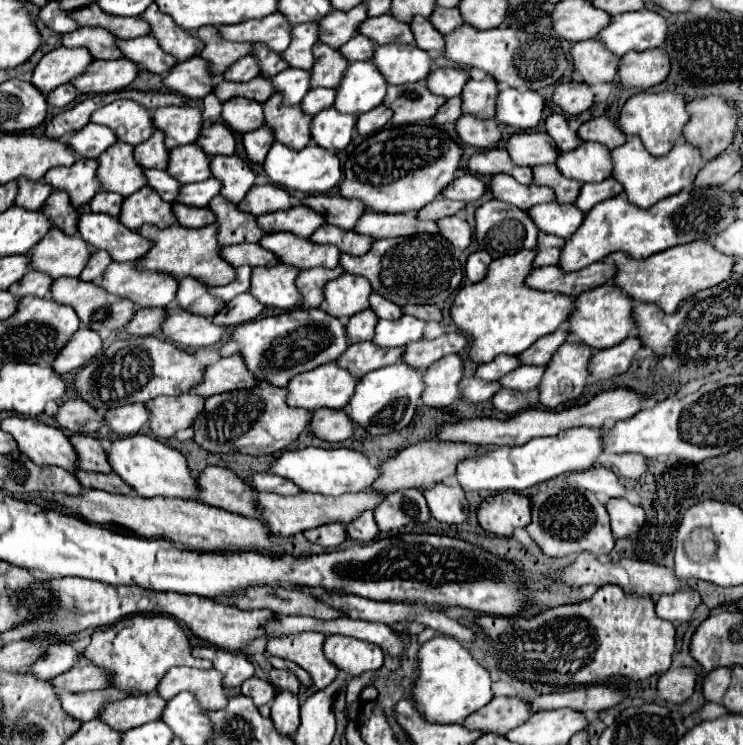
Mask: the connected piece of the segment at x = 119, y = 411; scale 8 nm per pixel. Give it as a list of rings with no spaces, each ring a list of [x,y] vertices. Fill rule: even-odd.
[[[126,404],[120,408],[110,408],[104,414],[104,422],[110,428],[110,432],[118,436],[140,434],[148,428],[146,404]]]

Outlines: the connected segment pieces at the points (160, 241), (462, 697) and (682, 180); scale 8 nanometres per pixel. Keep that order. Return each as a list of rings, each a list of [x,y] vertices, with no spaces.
[[[144,224],[138,228],[138,234],[152,242],[152,248],[136,260],[136,266],[146,272],[162,272],[176,278],[192,276],[206,286],[224,286],[232,280],[234,268],[220,258],[220,244],[216,242],[216,224],[204,228],[184,228],[180,224],[172,224],[168,228],[156,228],[152,224]]]
[[[436,636],[418,650],[418,678],[412,686],[412,702],[422,716],[434,724],[462,724],[466,716],[492,700],[492,680],[470,652],[450,636]]]
[[[630,136],[626,144],[622,144],[620,148],[614,148],[610,152],[610,158],[614,164],[610,176],[622,184],[624,198],[636,204],[638,208],[654,206],[662,198],[668,198],[682,190],[692,188],[692,180],[696,178],[696,172],[704,166],[700,152],[696,152],[696,148],[692,148],[690,144],[678,142],[666,156],[654,158],[654,156],[648,156],[648,152],[644,152],[644,146],[640,144],[640,138],[636,136]]]

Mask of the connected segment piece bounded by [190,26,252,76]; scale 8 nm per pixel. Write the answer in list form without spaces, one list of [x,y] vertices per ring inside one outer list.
[[[202,26],[202,28],[198,28],[198,30],[190,32],[190,34],[196,36],[204,44],[200,56],[208,62],[208,68],[210,68],[212,76],[222,76],[224,70],[232,62],[236,62],[238,58],[246,56],[252,50],[252,44],[220,40],[214,26]]]

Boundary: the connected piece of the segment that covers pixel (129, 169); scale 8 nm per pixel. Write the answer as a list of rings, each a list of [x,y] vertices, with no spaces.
[[[116,142],[98,156],[96,178],[102,190],[116,192],[126,198],[132,192],[146,186],[144,170],[136,164],[132,152],[134,152],[134,146]]]

